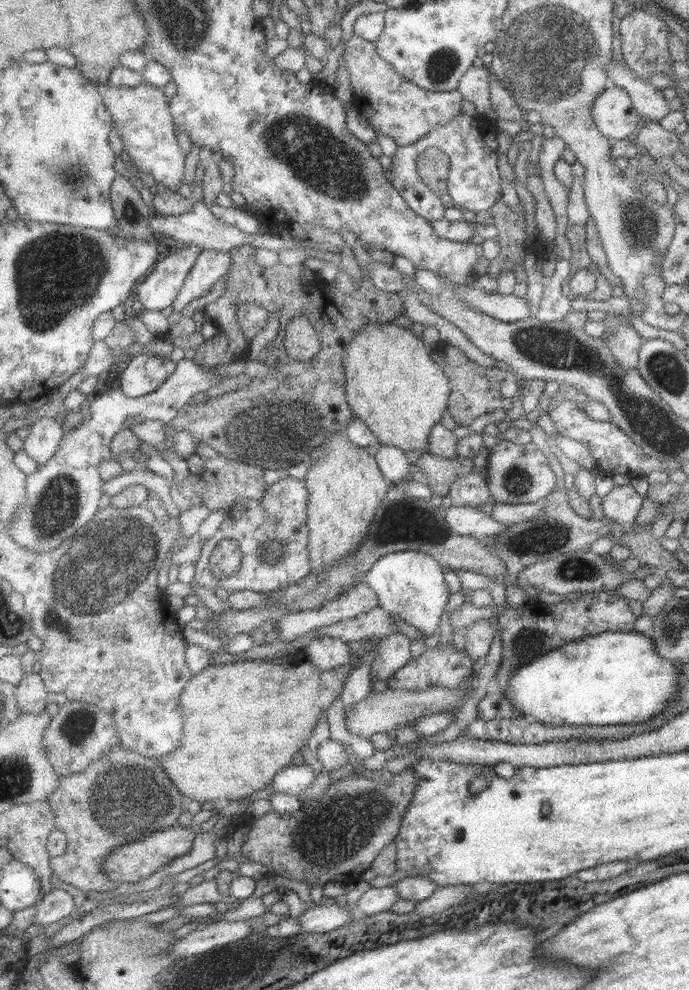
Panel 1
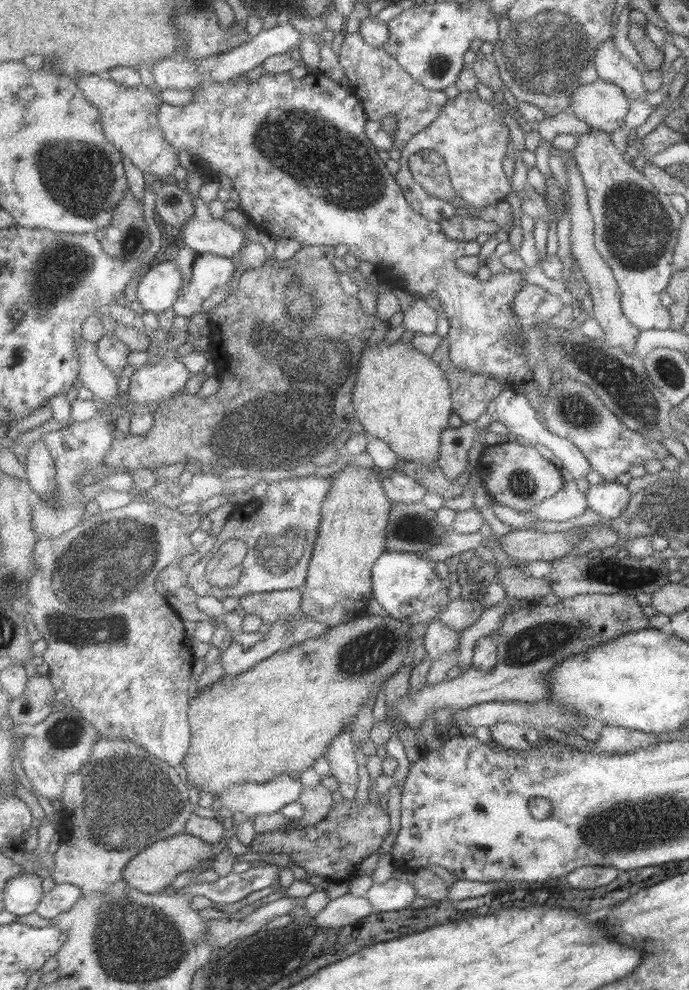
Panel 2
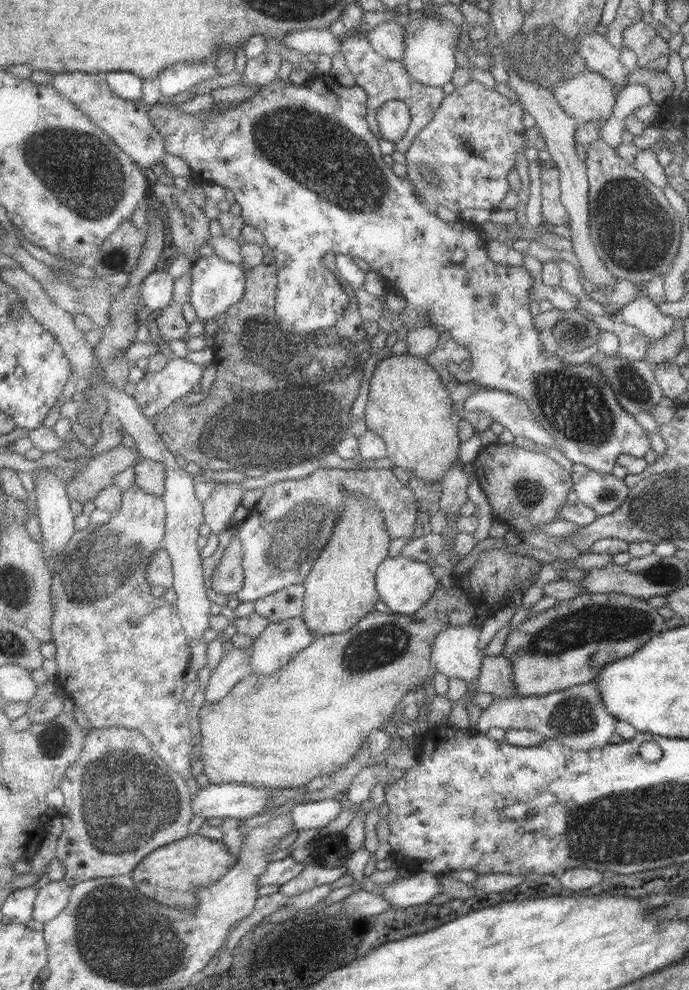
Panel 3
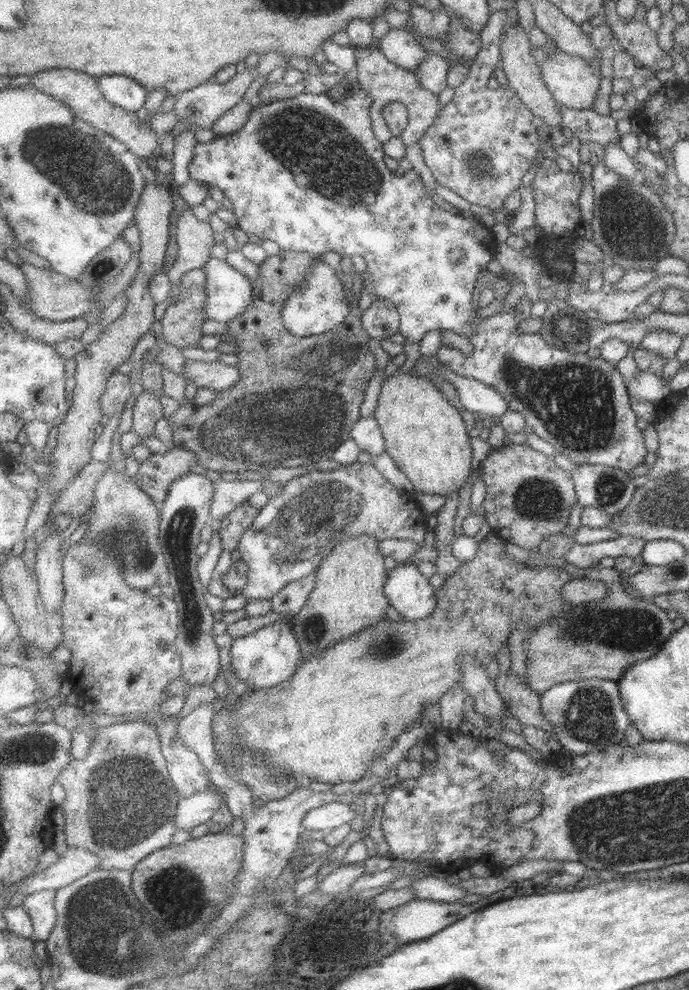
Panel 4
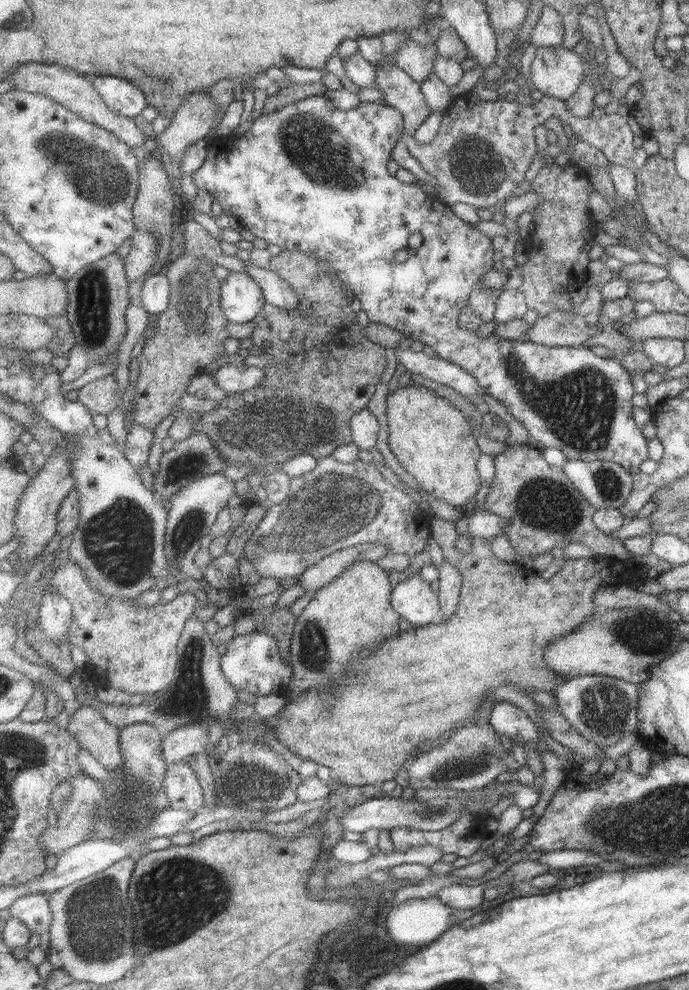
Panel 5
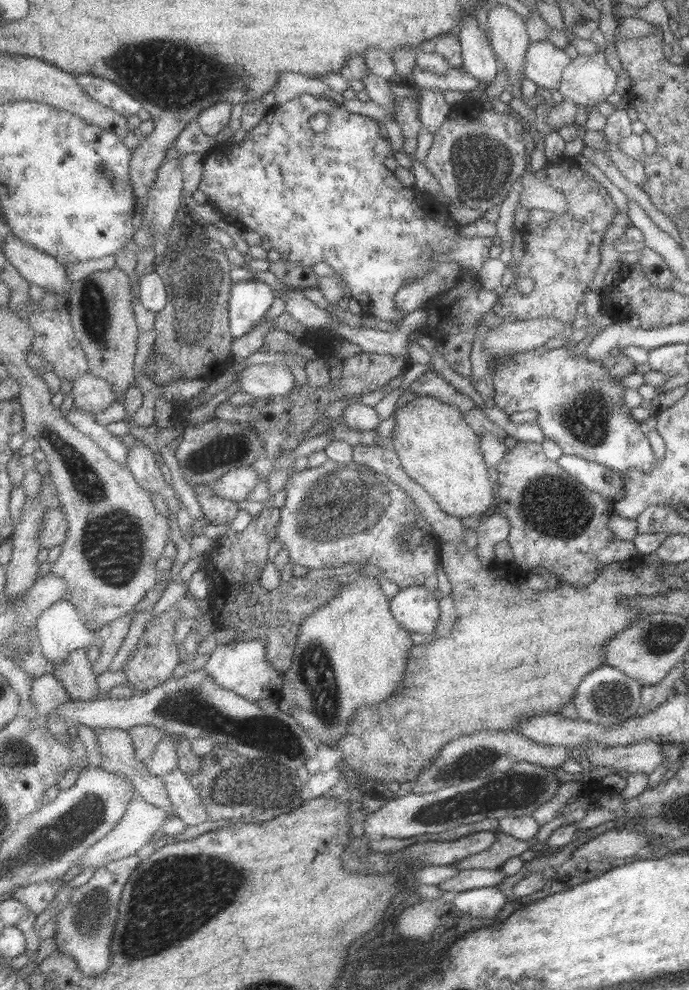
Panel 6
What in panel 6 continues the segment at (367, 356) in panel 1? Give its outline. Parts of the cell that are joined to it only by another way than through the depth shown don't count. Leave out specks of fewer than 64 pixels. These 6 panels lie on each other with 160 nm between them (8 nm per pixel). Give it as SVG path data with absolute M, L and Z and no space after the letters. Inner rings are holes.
M417 396L394 412L393 446L403 468L439 503L447 514L480 516L495 507L497 485L489 480L481 437L467 424L463 411L432 396Z

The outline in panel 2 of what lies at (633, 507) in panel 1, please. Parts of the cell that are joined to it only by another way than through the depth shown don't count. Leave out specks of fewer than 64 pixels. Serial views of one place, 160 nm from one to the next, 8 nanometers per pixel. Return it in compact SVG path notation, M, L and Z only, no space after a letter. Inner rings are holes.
M603 481L590 485L585 494L587 507L603 519L617 518L630 502L631 493L625 484Z

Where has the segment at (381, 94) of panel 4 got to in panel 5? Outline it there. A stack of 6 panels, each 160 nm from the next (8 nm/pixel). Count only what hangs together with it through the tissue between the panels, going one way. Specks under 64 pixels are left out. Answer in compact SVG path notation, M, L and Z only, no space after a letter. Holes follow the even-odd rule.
M391 59L386 64L376 66L376 88L384 95L383 103L402 112L406 120L405 132L411 136L432 113L421 90L422 83Z

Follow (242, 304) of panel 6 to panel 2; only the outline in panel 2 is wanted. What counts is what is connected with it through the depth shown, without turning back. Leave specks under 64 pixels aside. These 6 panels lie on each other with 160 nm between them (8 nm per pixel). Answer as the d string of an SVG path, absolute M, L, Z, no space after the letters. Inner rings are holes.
M200 254L195 259L193 278L182 288L173 307L176 314L191 318L202 312L207 300L229 284L235 271L235 262L226 256Z

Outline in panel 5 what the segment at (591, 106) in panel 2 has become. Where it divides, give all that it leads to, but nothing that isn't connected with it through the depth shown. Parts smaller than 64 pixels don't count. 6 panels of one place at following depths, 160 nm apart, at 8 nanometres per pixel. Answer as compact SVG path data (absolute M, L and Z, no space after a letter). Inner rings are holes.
M537 47L531 63L531 81L544 95L567 101L584 80L581 55L563 47Z

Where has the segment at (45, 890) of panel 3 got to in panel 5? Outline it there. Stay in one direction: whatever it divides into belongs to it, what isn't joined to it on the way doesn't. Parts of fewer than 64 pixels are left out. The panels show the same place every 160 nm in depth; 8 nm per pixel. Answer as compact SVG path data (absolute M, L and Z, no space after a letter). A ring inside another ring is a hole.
M35 893L19 898L9 909L11 916L20 918L28 924L33 933L49 931L54 921L48 894Z

